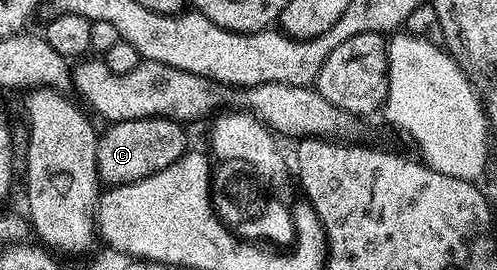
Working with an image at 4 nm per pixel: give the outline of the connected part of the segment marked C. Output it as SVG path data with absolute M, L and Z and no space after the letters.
M145 117L131 121L115 121L107 124L98 135L96 147L96 167L98 180L103 186L127 185L140 179L148 179L148 175L156 175L156 171L164 171L172 163L176 163L188 152L186 133L183 122L173 121L167 117Z

